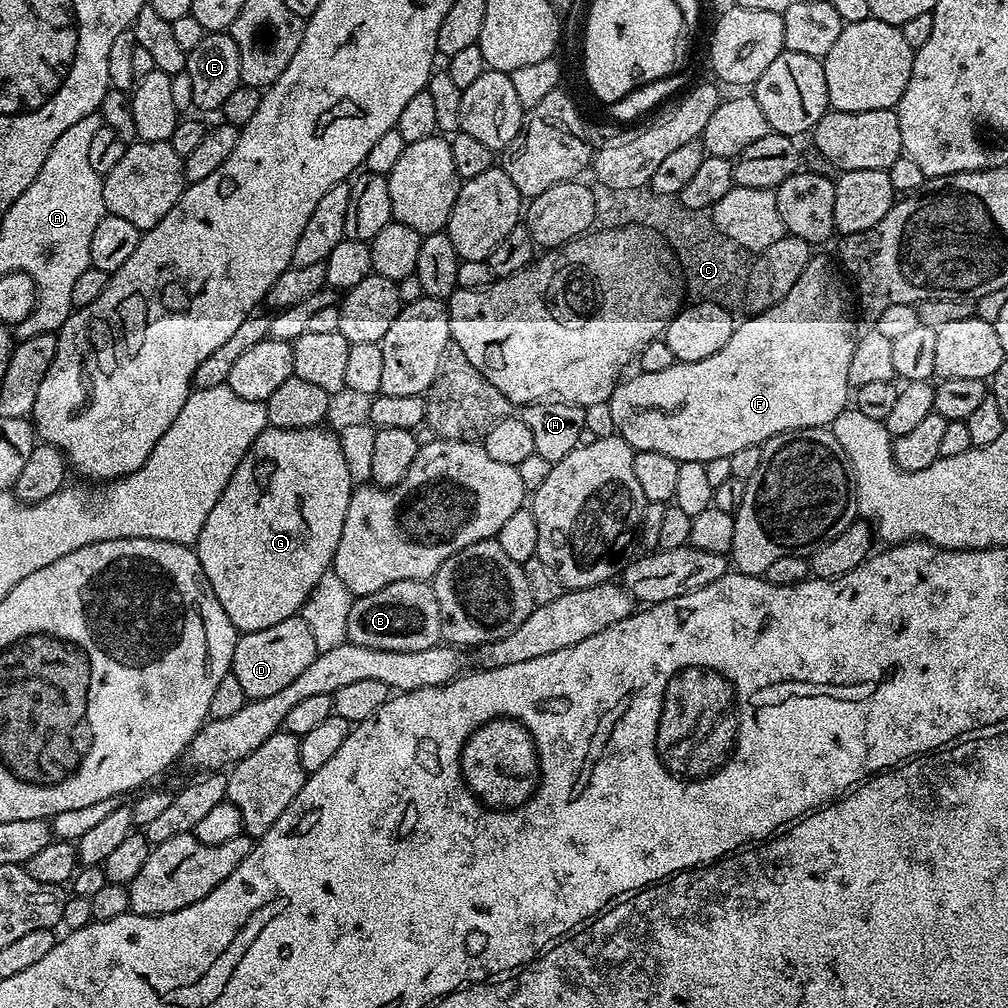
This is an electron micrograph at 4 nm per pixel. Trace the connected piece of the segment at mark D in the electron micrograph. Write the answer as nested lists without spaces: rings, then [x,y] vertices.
[[[298,614],[277,622],[274,626],[266,626],[266,630],[254,630],[236,637],[234,658],[230,671],[238,678],[242,690],[249,700],[270,698],[270,694],[278,694],[314,662],[316,657],[314,638],[310,634],[310,626]]]

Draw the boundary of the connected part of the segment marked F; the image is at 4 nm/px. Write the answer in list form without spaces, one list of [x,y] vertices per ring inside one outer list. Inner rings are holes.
[[[820,254],[813,255],[811,262],[806,266],[806,270],[802,270],[798,282],[794,282],[794,286],[790,286],[786,298],[782,298],[782,302],[778,302],[778,306],[770,306],[770,310],[749,315],[747,317],[749,320],[744,320],[741,324],[739,321],[733,327],[730,342],[726,342],[726,346],[722,346],[722,350],[718,350],[718,354],[710,354],[710,358],[702,358],[702,362],[674,363],[666,370],[658,370],[658,374],[640,372],[635,374],[636,376],[630,377],[629,380],[627,378],[621,379],[607,402],[610,406],[610,414],[614,414],[614,426],[619,436],[636,452],[654,450],[658,454],[670,454],[670,458],[675,460],[707,464],[709,460],[714,458],[733,456],[737,450],[743,450],[745,446],[761,445],[771,436],[777,436],[783,432],[798,430],[799,428],[823,428],[831,425],[832,420],[838,418],[850,404],[850,389],[848,386],[850,358],[854,358],[854,346],[858,339],[856,320],[852,317],[854,300],[850,295],[849,285],[842,275],[841,269],[835,263],[833,264]]]

